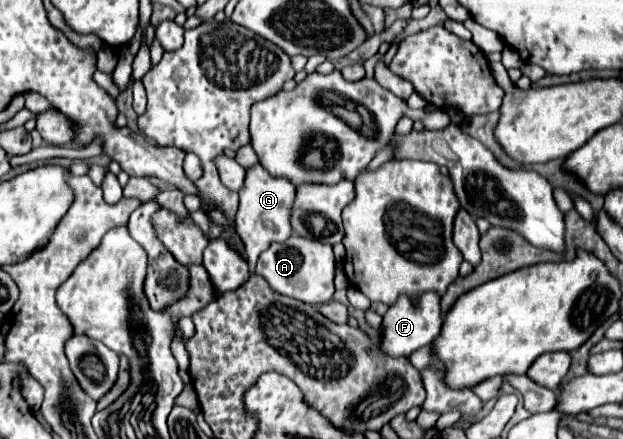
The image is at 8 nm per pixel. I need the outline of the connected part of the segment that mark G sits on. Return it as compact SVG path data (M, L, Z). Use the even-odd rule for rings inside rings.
M252 165L246 169L244 185L238 191L240 205L236 213L236 233L246 247L246 257L250 274L255 273L258 255L268 249L272 241L286 241L292 235L290 227L290 207L292 197L296 195L294 185L284 177L272 177L262 165Z

